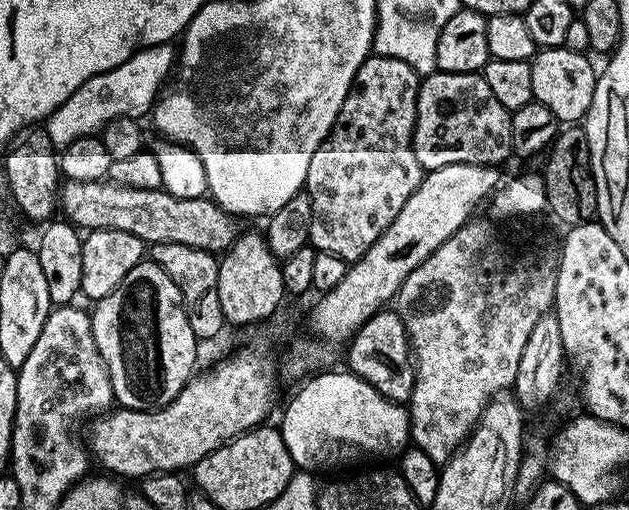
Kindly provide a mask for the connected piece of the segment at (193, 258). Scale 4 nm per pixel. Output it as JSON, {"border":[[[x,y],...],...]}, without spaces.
{"border":[[[176,243],[150,244],[149,259],[169,276],[173,285],[177,285],[183,298],[183,308],[187,314],[189,329],[193,329],[196,340],[217,338],[222,333],[223,327],[225,328],[225,320],[221,313],[221,300],[217,294],[219,259],[212,252]]]}

